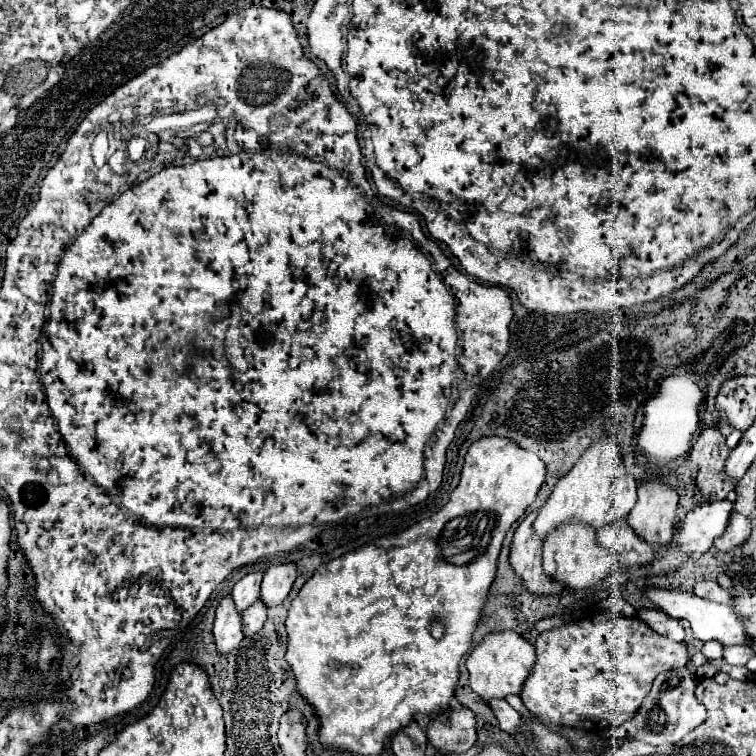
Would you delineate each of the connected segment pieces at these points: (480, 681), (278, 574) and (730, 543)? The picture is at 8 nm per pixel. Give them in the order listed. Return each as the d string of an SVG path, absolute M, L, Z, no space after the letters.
M515 630L489 632L485 638L471 650L467 658L467 670L471 688L487 702L491 698L505 698L507 694L519 694L525 678L535 664L535 648Z
M273 564L261 582L261 600L267 606L281 604L287 594L291 592L291 586L297 578L297 566L291 564Z
M733 512L733 518L729 520L729 526L725 528L725 534L721 534L721 538L717 538L715 546L717 546L721 552L727 552L727 550L731 550L733 546L743 544L743 542L749 538L749 532L751 532L751 522L749 522L749 518Z

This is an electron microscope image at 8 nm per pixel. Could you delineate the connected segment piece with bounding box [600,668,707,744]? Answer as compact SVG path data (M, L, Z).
M677 668L663 672L655 678L651 692L645 696L637 714L627 720L623 726L610 727L600 732L605 739L633 738L647 744L665 744L665 742L679 742L687 732L695 730L707 718L705 706L695 698L697 676L687 668Z

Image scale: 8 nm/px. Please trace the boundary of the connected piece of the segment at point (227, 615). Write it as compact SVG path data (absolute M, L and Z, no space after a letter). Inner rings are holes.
M225 596L217 606L217 618L213 626L217 650L221 654L229 654L233 648L239 646L243 640L243 628L241 628L241 614L235 608L235 602L229 596Z

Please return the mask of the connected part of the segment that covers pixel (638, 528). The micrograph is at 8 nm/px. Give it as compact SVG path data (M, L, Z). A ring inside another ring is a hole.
M643 480L637 486L637 504L627 522L641 540L655 550L669 546L677 524L679 494L665 482Z

